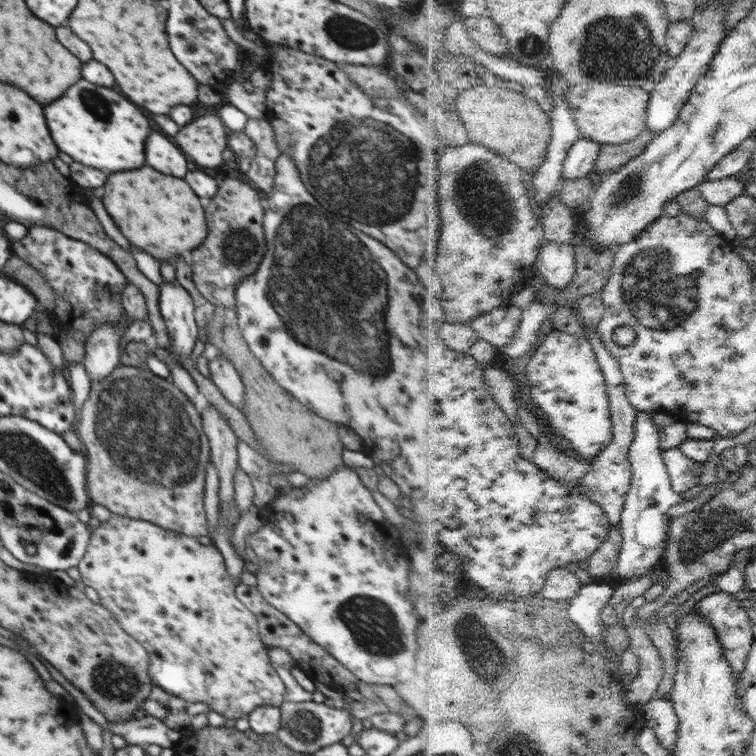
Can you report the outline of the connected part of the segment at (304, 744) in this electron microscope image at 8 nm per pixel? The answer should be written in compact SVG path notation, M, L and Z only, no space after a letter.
M284 701L279 709L281 710L281 723L275 735L290 750L302 754L313 755L325 746L340 743L342 738L350 733L352 726L350 715L342 709L340 704L330 707L314 701Z

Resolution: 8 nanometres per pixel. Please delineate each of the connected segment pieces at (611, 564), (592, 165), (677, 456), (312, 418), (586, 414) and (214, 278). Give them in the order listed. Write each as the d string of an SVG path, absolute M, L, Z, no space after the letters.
M612 524L610 538L589 561L587 568L590 574L596 578L615 574L623 544L621 527Z
M590 138L580 139L572 147L565 162L565 178L586 178L595 171L599 161L603 144Z
M681 447L665 450L663 457L670 472L673 487L681 495L690 492L690 488L701 484L704 475L704 463L690 458Z
M226 323L223 331L224 345L220 355L232 362L232 366L241 376L246 388L246 406L243 413L256 438L263 445L263 450L267 451L272 461L290 465L296 472L306 475L310 480L328 479L336 468L346 466L342 459L344 446L339 439L335 424L304 407L278 385L272 375L262 367L260 360L252 355L242 337L242 331L236 324Z
M553 329L533 354L528 378L530 396L548 416L550 425L571 441L580 458L593 463L615 440L615 425L607 376L586 334L572 335Z
M233 175L230 178L220 178L217 193L204 202L207 222L207 235L205 241L198 248L192 250L193 282L202 296L216 305L219 311L225 308L235 308L236 286L247 276L255 273L261 263L267 245L263 229L265 204L263 192L250 184L242 176Z

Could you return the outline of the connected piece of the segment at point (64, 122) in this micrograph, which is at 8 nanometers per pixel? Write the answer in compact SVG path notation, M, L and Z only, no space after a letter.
M78 80L62 98L44 106L44 116L56 146L74 161L108 172L144 166L144 142L152 132L150 122L134 104L114 90Z

